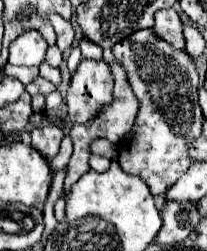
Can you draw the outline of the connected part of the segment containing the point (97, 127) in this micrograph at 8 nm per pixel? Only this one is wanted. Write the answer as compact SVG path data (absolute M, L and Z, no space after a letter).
M112 48L103 50L103 59L110 65L112 75L114 75L114 93L112 93L114 99L112 99L112 103L104 105L104 109L100 109L100 113L98 113L94 119L90 119L88 123L82 123L82 125L76 123L76 125L72 125L70 137L72 137L72 141L74 141L74 153L72 153L72 159L70 159L70 163L68 163L68 177L66 177L66 181L64 181L64 191L66 191L66 195L68 195L70 187L80 179L80 175L84 175L84 173L88 171L88 145L90 145L94 139L98 139L98 137L106 137L106 139L110 139L112 143L118 143L118 141L132 129L134 119L136 119L138 109L140 109L140 101L136 99L136 95L134 95L134 91L132 91L132 87L130 87L130 83L128 83L126 71L122 69L122 65L116 63Z

